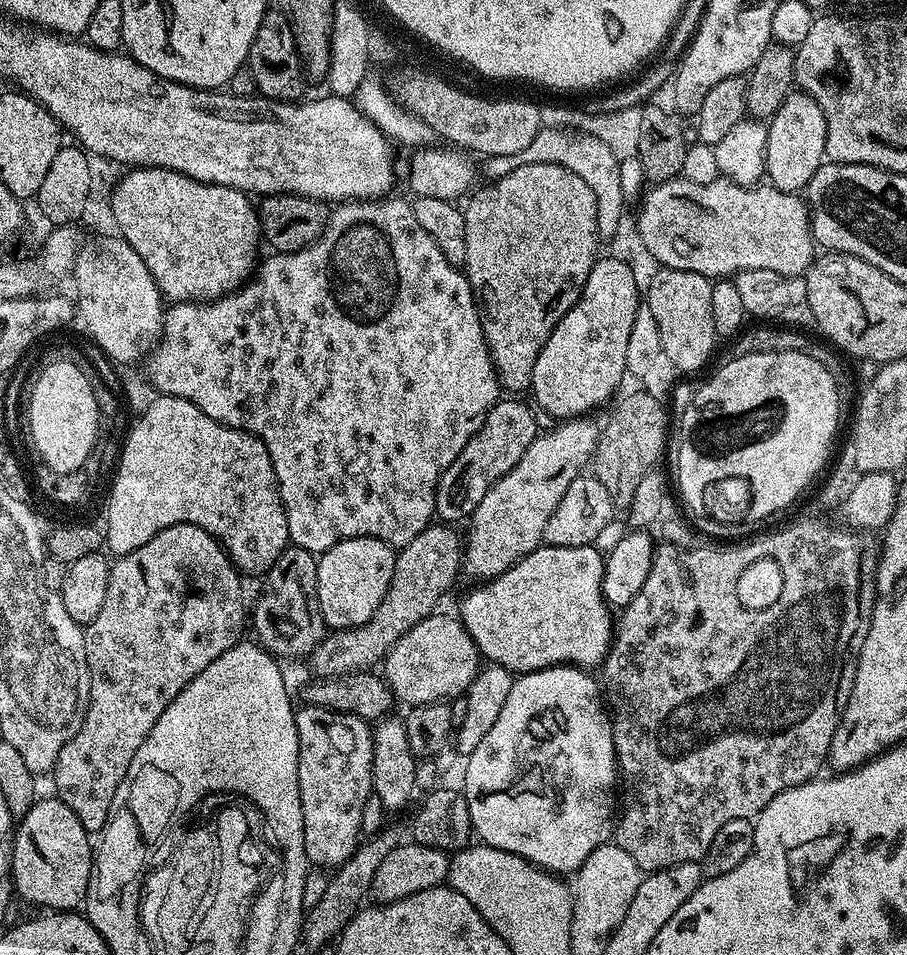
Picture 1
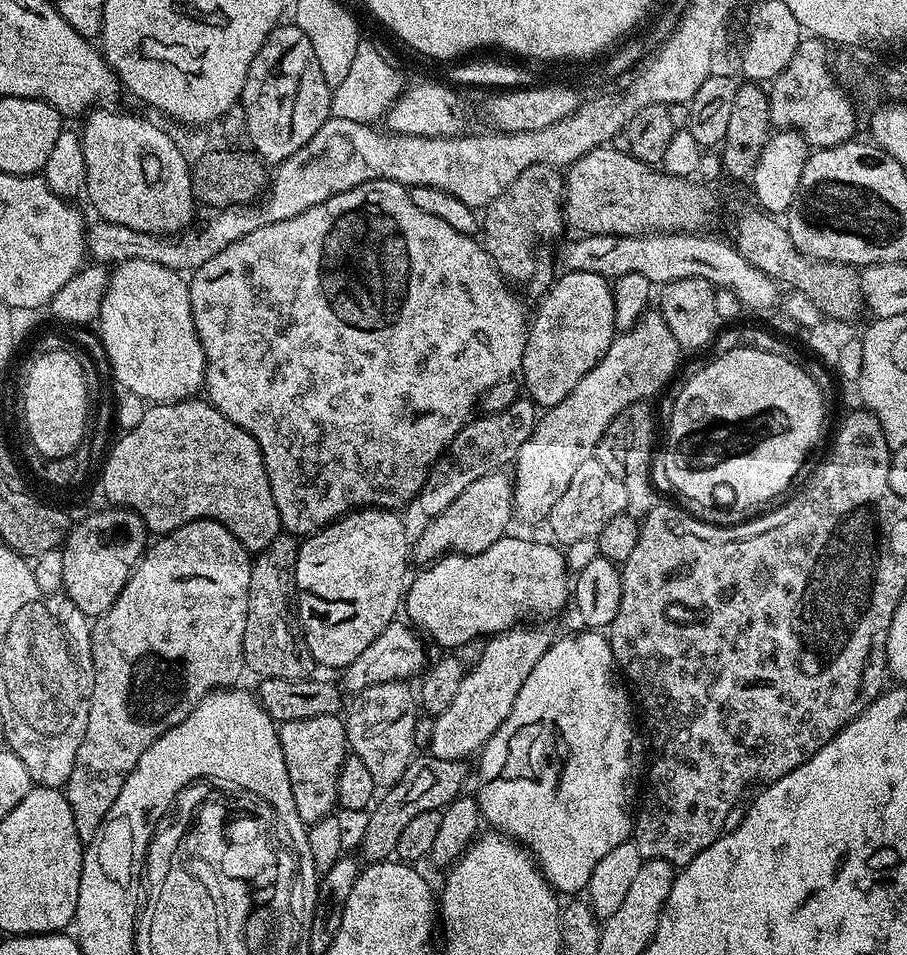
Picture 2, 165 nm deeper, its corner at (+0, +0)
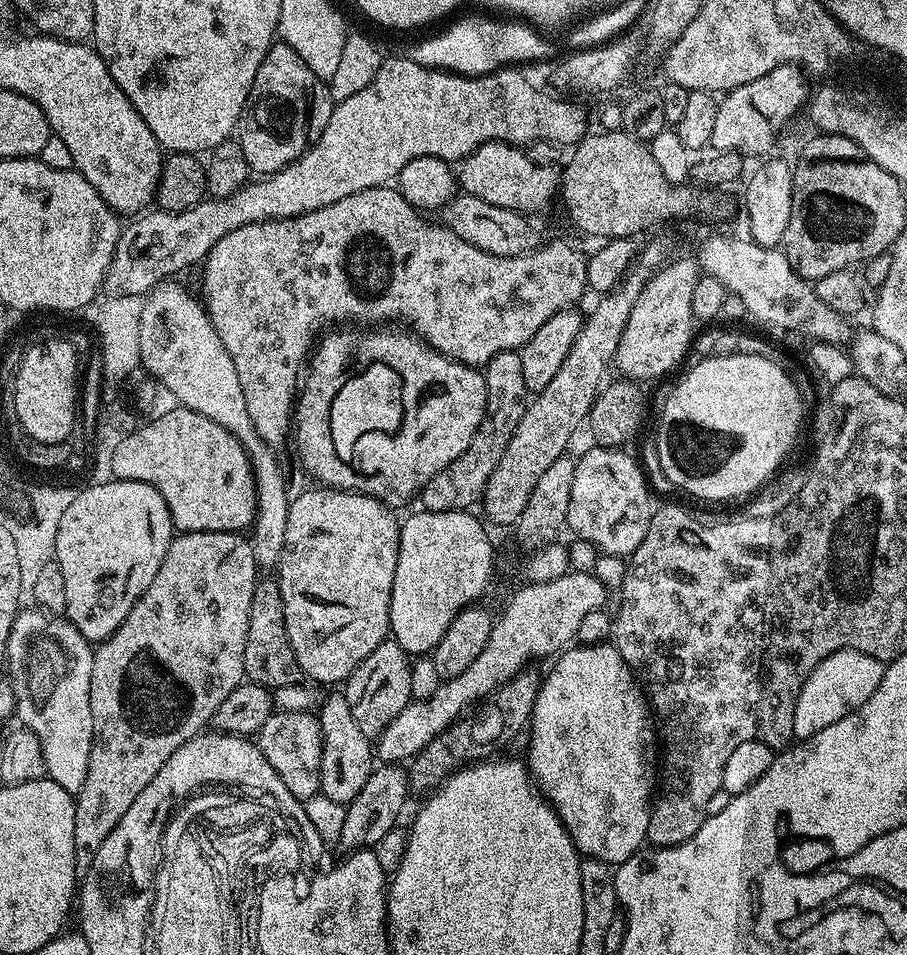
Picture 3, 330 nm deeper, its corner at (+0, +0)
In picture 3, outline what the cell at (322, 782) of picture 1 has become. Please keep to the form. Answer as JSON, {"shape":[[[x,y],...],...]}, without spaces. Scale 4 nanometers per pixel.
{"shape":[[[273,711],[272,716],[266,718],[266,722],[260,727],[258,747],[260,753],[266,758],[266,762],[270,762],[270,766],[274,766],[278,778],[282,778],[282,782],[286,782],[286,790],[290,790],[290,794],[294,794],[296,800],[303,802],[312,796],[321,795],[322,730],[320,729],[319,715],[310,712]]]}

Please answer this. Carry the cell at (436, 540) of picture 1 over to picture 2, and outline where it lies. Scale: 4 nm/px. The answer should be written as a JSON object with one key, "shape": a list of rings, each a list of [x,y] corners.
{"shape":[[[507,471],[491,472],[478,482],[470,482],[442,514],[431,517],[428,525],[420,532],[420,537],[413,539],[410,544],[410,556],[417,565],[427,566],[441,556],[449,554],[478,554],[482,550],[490,550],[494,542],[498,542],[509,531],[508,523],[514,517],[513,477]]]}

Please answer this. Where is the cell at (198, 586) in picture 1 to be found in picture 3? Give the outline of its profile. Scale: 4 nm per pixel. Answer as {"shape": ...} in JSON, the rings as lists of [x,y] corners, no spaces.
{"shape":[[[185,532],[177,535],[172,545],[166,550],[166,558],[162,558],[162,566],[154,576],[154,582],[138,598],[134,610],[124,619],[122,626],[108,640],[101,640],[95,645],[92,657],[92,673],[90,674],[90,710],[94,718],[94,738],[90,750],[90,770],[86,774],[86,782],[80,792],[75,793],[76,813],[74,814],[74,858],[77,869],[87,870],[94,866],[94,856],[98,848],[118,822],[122,822],[122,814],[134,806],[134,798],[154,782],[158,770],[170,762],[170,758],[184,743],[201,735],[211,725],[214,710],[226,702],[230,690],[234,690],[245,679],[244,651],[248,641],[248,619],[250,618],[250,602],[254,598],[254,590],[258,583],[258,567],[254,558],[252,541],[247,535],[239,532]]]}

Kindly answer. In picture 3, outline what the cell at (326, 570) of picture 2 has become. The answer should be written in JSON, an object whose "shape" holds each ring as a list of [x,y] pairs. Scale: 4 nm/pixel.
{"shape":[[[327,486],[315,487],[301,496],[291,497],[278,579],[286,634],[301,673],[320,686],[339,685],[383,640],[389,639],[390,598],[394,590],[394,570],[398,566],[401,521],[396,520],[392,513],[395,511],[389,505],[373,496]]]}

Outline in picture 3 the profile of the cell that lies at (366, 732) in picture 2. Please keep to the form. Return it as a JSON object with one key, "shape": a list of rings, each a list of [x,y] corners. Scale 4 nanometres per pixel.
{"shape":[[[389,638],[383,640],[344,682],[342,691],[349,703],[350,712],[362,732],[370,738],[379,736],[385,726],[411,703],[411,669],[408,653],[398,646],[396,640]]]}

